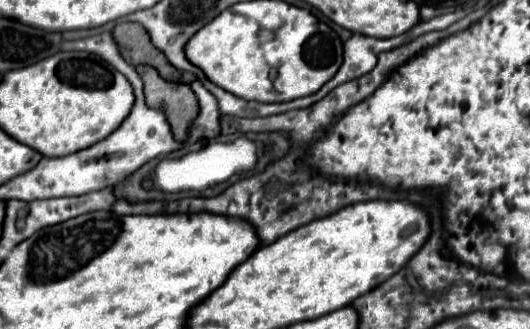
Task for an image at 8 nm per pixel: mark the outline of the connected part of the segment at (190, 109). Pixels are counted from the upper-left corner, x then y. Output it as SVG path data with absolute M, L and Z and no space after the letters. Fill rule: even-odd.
M151 66L135 68L145 84L145 102L149 108L159 108L165 112L171 132L177 142L187 138L189 126L199 112L197 98L187 84L167 82Z

